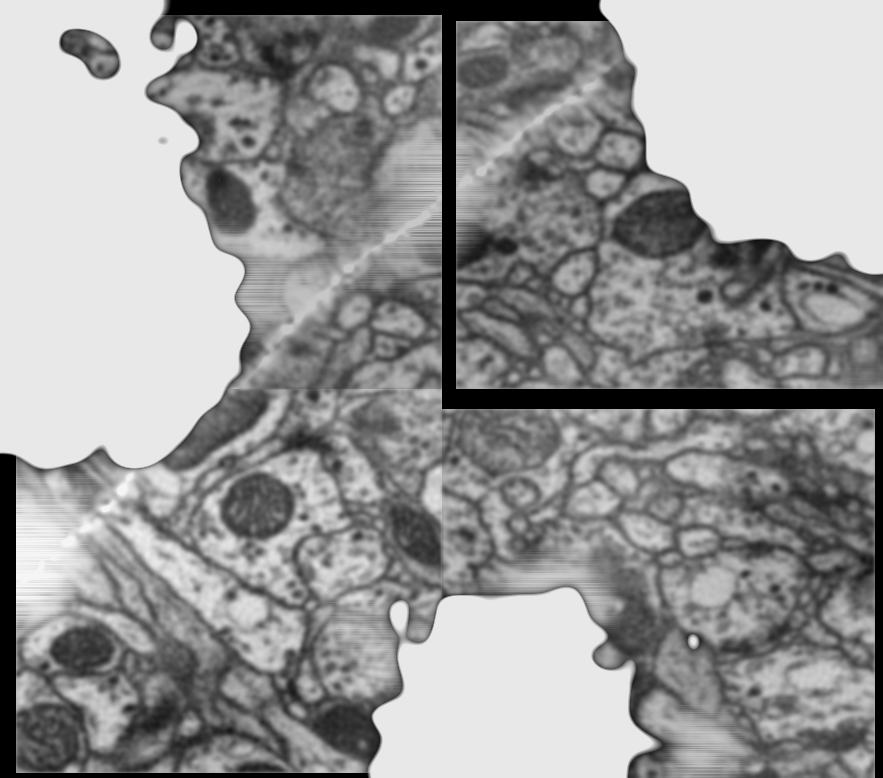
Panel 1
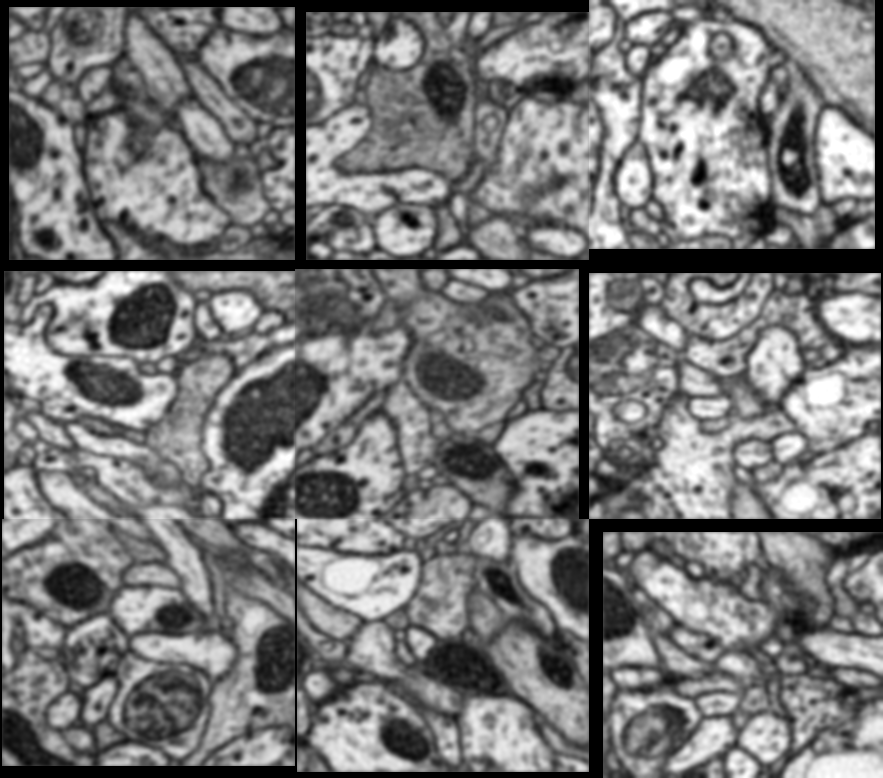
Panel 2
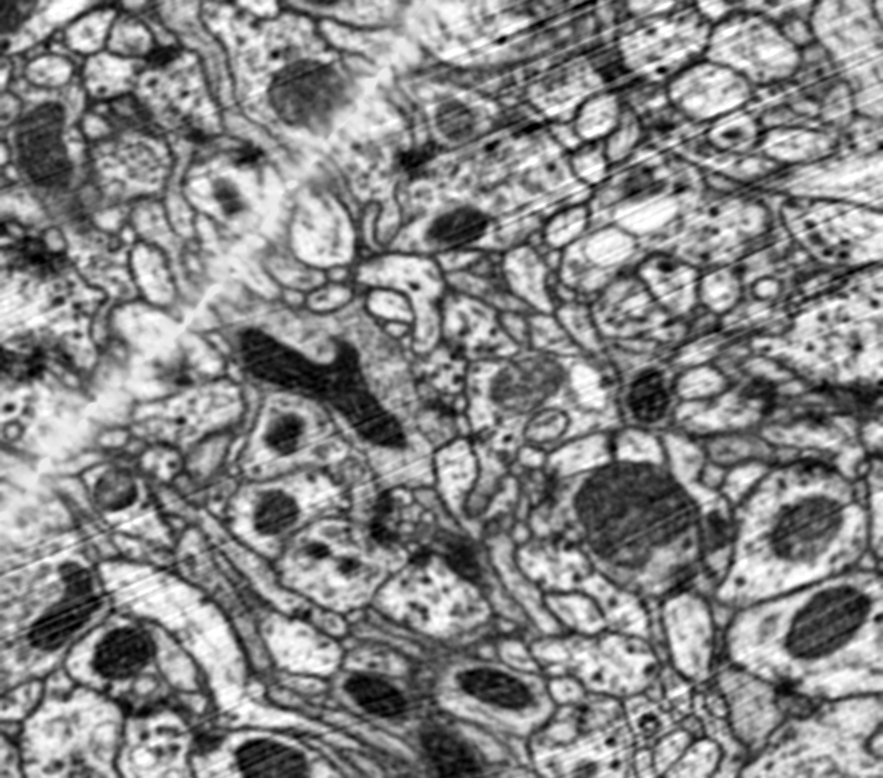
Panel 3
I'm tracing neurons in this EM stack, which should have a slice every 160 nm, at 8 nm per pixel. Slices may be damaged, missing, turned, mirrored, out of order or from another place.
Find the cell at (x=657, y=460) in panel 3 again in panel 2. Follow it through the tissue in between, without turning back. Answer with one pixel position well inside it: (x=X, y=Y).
(x=750, y=454)

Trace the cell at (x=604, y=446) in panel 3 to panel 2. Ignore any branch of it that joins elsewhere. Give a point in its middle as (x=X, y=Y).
(x=705, y=409)

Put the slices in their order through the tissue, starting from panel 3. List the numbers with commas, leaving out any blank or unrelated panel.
3, 1, 2

